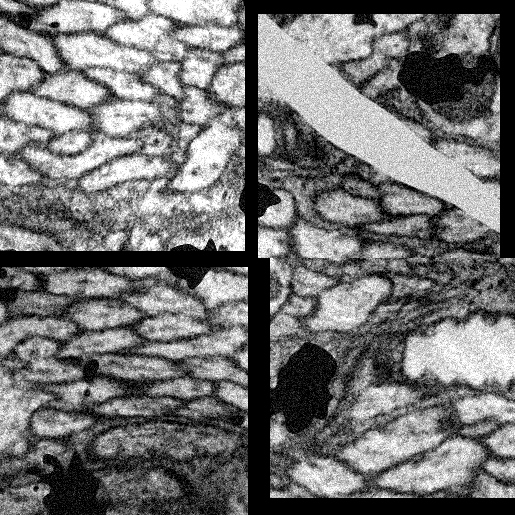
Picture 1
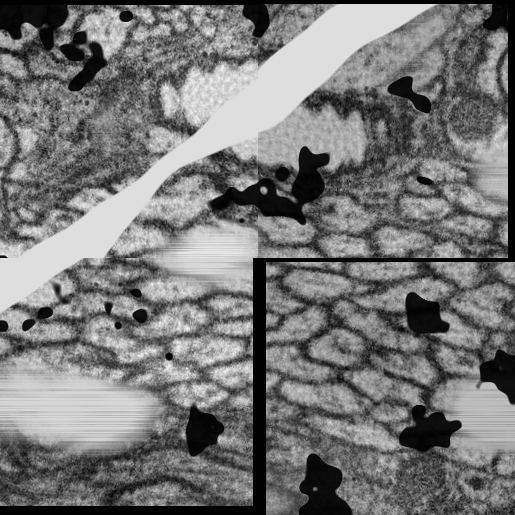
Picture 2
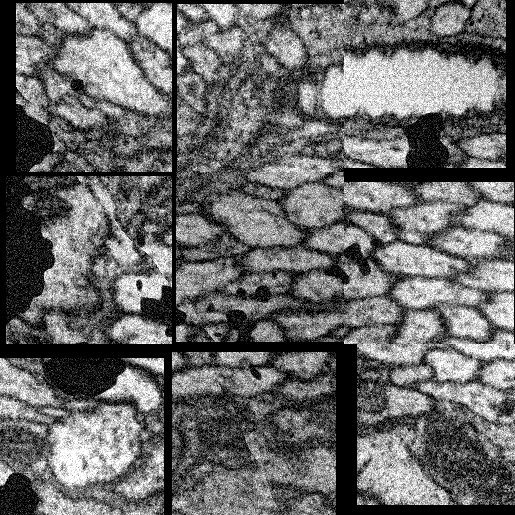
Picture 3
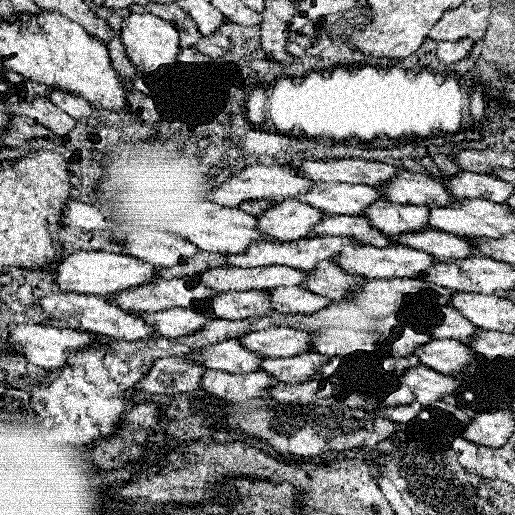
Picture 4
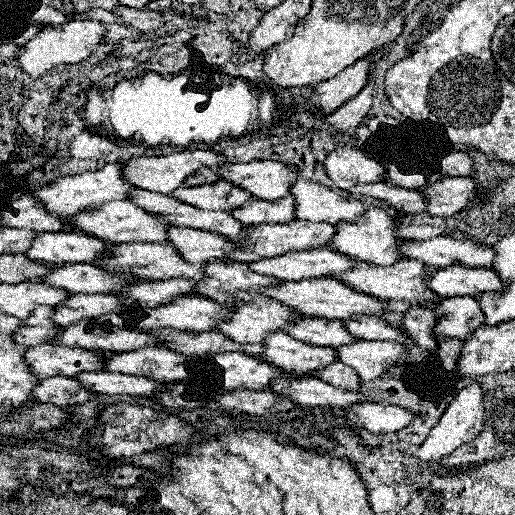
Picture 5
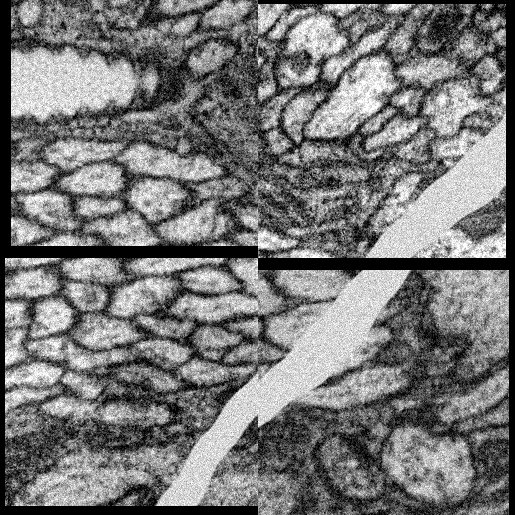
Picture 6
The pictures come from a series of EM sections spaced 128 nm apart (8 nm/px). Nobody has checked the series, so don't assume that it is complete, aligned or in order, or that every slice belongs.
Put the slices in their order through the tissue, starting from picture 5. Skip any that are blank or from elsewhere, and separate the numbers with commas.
5, 1, 2, 4, 3, 6

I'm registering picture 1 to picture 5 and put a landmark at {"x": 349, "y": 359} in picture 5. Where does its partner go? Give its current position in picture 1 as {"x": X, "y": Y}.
{"x": 65, "y": 115}

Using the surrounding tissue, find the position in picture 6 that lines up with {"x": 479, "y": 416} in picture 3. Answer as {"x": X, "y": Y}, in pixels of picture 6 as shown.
{"x": 23, "y": 415}

